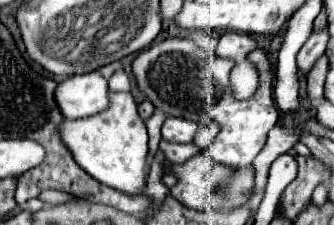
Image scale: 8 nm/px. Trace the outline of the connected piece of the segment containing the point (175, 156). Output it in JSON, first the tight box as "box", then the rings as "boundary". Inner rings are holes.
{"box":[160,141,200,163],"boundary":[[[160,141],[160,151],[164,155],[166,161],[170,163],[184,163],[188,161],[190,157],[194,157],[200,149],[194,145],[194,143],[188,143],[188,145],[180,145],[180,143],[170,143],[170,141]]]}

